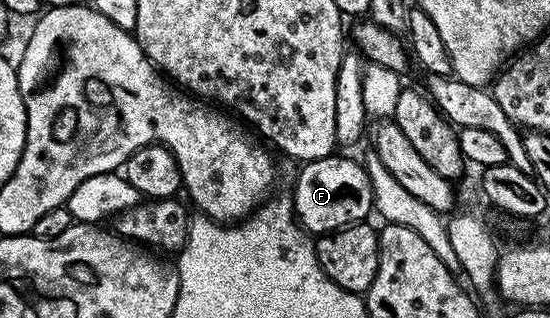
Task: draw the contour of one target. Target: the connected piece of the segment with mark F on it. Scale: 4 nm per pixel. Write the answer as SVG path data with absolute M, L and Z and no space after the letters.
M333 155L331 157L323 157L317 161L306 161L299 166L300 174L296 177L296 186L290 192L290 200L292 202L292 210L296 212L296 219L300 222L300 228L309 235L319 235L321 233L333 233L336 229L345 229L348 225L359 225L369 220L368 216L373 216L374 213L374 198L372 195L372 175L367 168L364 169L352 157L339 157Z

